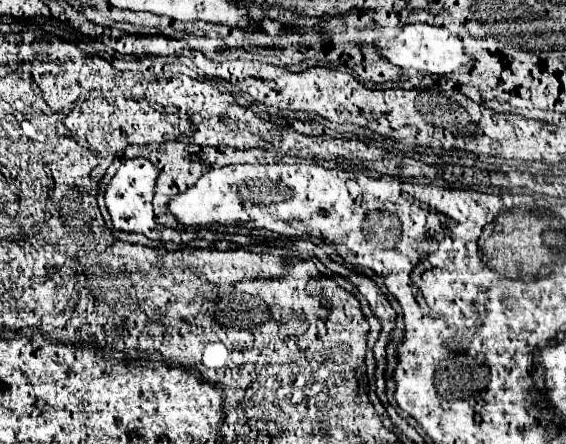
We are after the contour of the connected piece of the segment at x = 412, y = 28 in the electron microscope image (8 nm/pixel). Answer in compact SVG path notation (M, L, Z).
M420 22L404 26L404 30L390 40L374 40L374 44L378 46L380 56L386 58L390 64L400 66L400 68L414 68L414 70L430 72L430 74L450 74L456 68L470 62L468 54L464 52L462 40L458 36L454 36L452 32L444 28L436 28L430 24L420 24Z

